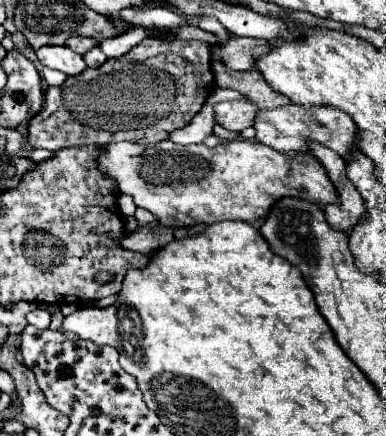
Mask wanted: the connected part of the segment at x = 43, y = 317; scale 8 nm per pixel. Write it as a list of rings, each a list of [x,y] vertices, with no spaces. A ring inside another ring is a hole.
[[[35,308],[27,314],[27,322],[33,324],[35,328],[47,328],[49,322],[51,322],[51,316],[49,316],[49,312],[45,312],[41,308]]]

